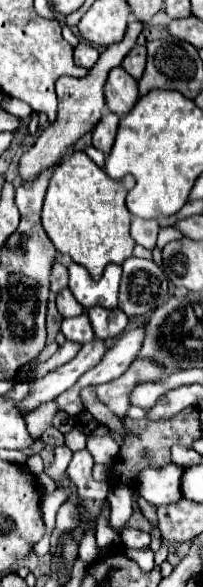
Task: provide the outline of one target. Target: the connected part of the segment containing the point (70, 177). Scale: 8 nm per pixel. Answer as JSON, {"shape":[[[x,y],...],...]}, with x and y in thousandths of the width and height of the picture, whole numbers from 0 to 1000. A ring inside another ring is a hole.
{"shape":[[[365,257],[266,284],[207,356],[207,387],[276,428],[345,434],[365,448],[424,455],[463,479],[502,472],[532,448],[601,451],[601,445],[650,438],[670,414],[640,404],[650,366],[631,363],[611,339],[660,312],[670,308],[640,298],[591,308],[542,305],[414,257]]]}

